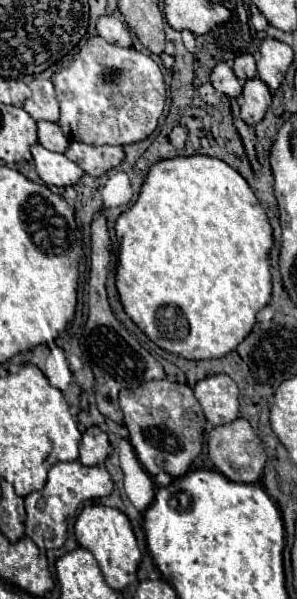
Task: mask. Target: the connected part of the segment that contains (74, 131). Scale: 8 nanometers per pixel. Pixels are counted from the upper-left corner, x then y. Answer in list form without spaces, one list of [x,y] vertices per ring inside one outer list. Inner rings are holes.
[[[95,35],[77,54],[67,54],[56,66],[51,82],[57,88],[55,92],[61,108],[59,126],[69,140],[125,146],[145,140],[157,128],[165,108],[165,82],[151,56],[137,52],[135,48],[109,44]]]

